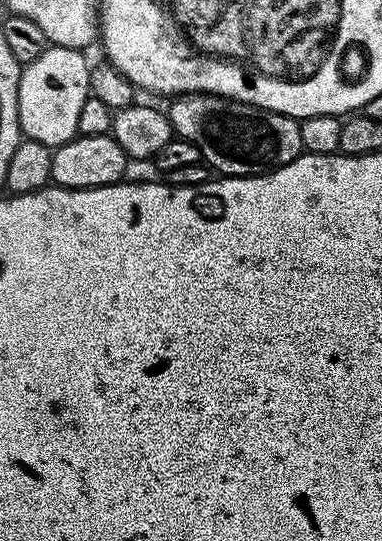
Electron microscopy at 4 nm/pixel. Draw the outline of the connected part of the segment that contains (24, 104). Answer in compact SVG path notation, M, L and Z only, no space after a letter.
M47 47L37 59L29 62L23 68L22 78L18 84L18 114L23 138L57 147L79 136L80 111L84 108L86 98L91 96L91 66L86 65L86 61L82 57L84 57L83 54L76 49Z

